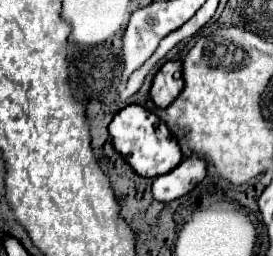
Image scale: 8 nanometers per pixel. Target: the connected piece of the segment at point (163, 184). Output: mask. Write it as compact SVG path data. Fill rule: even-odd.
M184 159L176 169L166 175L160 175L152 183L152 193L156 201L168 203L190 193L202 179L206 177L206 161L204 159Z

